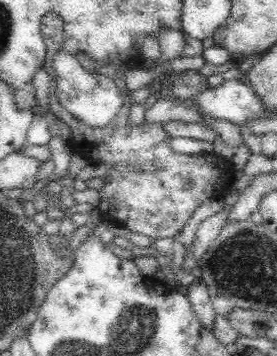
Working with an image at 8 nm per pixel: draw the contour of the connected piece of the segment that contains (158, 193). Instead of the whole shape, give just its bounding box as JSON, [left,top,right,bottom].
[47,45,235,240]

